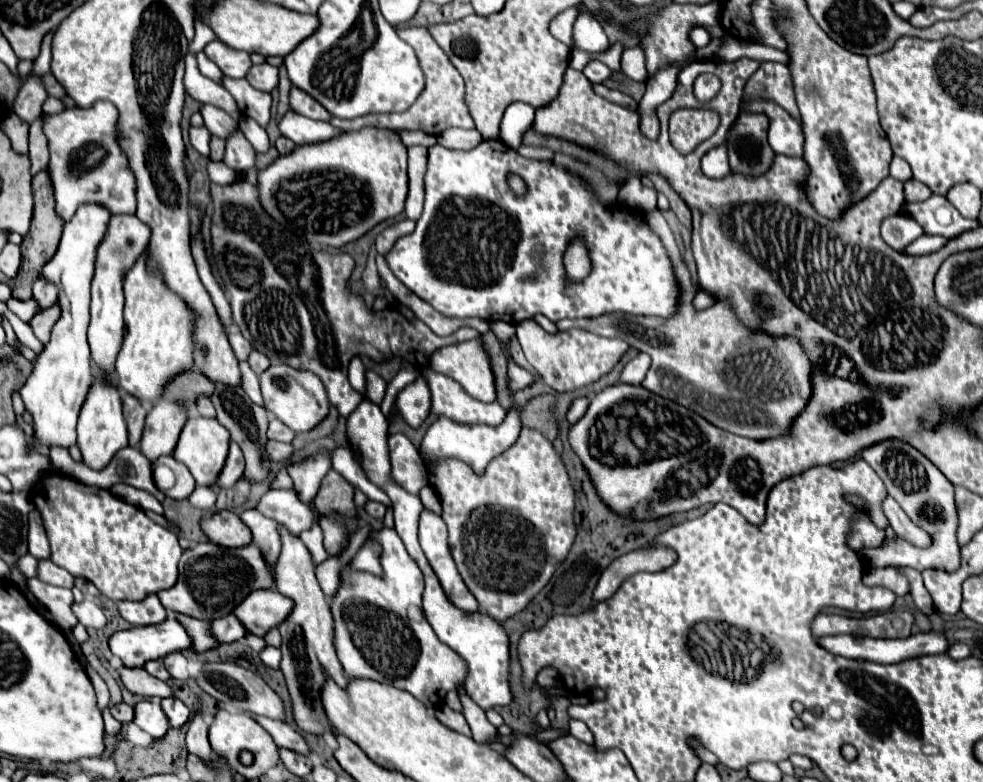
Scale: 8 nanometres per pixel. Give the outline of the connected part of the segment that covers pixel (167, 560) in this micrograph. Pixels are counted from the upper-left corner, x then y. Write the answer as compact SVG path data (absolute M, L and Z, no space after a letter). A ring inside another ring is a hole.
M47 472L35 484L35 494L31 496L35 508L43 518L43 526L51 546L51 560L69 570L73 576L93 582L107 598L117 600L143 600L147 594L171 588L177 582L177 562L183 548L177 542L177 536L167 528L155 524L141 508L113 496L109 490L99 486L87 486L75 478L63 476L61 472Z

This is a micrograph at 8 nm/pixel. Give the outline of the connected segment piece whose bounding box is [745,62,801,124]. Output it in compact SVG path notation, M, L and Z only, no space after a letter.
M761 62L761 66L757 68L757 72L749 78L747 86L745 86L745 96L753 98L753 96L763 96L763 98L771 98L777 104L781 104L787 112L791 112L791 116L801 124L801 116L799 116L799 108L795 102L795 94L793 94L793 82L789 76L789 68L781 62Z

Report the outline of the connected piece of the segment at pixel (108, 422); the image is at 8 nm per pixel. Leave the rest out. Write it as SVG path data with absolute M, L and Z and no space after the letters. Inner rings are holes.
M93 372L93 384L89 388L89 396L81 408L79 424L77 424L77 444L83 454L83 462L91 468L99 470L109 464L117 450L127 446L127 426L123 420L123 404L119 388L105 388L101 380L97 380L97 372Z

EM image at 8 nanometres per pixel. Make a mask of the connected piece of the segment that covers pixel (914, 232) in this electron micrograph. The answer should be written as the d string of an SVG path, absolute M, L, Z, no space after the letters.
M893 214L881 222L881 238L897 252L903 252L903 248L921 234L923 228L909 214Z

